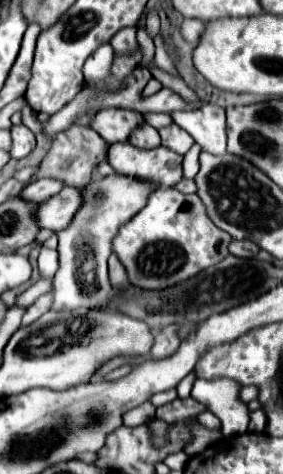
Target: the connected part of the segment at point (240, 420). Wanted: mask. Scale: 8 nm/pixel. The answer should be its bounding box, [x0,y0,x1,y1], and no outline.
[192,379,248,437]

